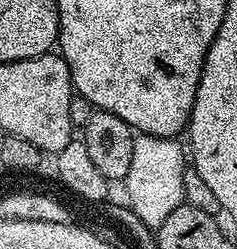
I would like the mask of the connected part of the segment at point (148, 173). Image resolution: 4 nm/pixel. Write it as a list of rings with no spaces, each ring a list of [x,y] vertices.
[[[137,134],[131,148],[131,168],[123,180],[125,198],[136,207],[142,227],[156,228],[185,202],[183,172],[187,168],[187,150],[177,138],[156,138],[150,134]]]

